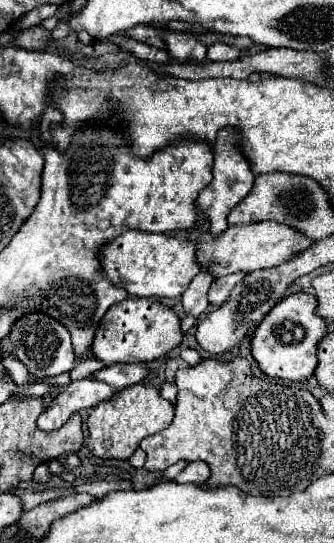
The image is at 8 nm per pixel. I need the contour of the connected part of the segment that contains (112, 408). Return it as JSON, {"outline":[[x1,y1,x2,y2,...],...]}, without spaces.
{"outline":[[147,382,123,388,115,392,109,402,95,406,87,418,89,440,87,446,93,456,105,460,127,460,137,448,139,442,151,434,165,430,173,420,173,404,161,398,159,390]]}

